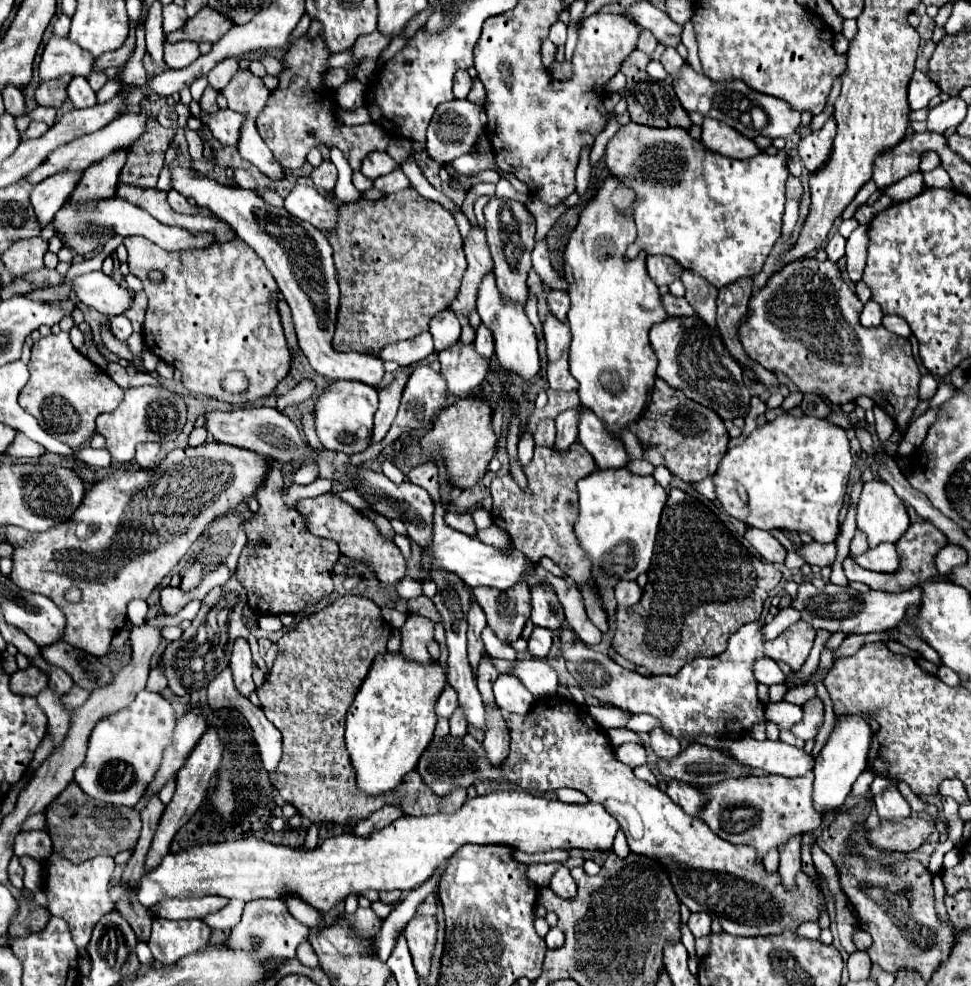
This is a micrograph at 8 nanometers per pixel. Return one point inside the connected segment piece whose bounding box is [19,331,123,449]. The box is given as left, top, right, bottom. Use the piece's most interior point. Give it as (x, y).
(66, 392)

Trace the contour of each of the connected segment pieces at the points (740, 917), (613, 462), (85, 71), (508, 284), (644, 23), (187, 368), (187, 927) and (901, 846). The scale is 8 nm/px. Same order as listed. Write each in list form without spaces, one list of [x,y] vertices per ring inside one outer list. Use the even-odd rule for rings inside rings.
[[[553,695],[553,697],[549,697],[549,699],[539,699],[539,701],[533,705],[533,711],[529,711],[529,715],[525,715],[525,717],[521,717],[521,715],[509,715],[509,717],[507,717],[507,723],[509,723],[509,727],[513,727],[513,731],[511,731],[511,753],[509,753],[509,757],[505,759],[505,763],[503,763],[501,767],[489,767],[489,761],[487,761],[485,757],[481,757],[481,755],[483,755],[483,745],[481,745],[479,741],[475,741],[471,735],[465,735],[465,739],[453,739],[451,735],[447,735],[447,737],[443,737],[443,739],[437,739],[437,737],[435,737],[435,739],[431,741],[431,745],[425,749],[425,753],[421,755],[419,765],[417,765],[419,775],[423,777],[425,783],[429,783],[429,787],[431,787],[433,793],[437,793],[437,795],[445,795],[445,793],[449,793],[449,791],[451,791],[453,787],[457,787],[457,785],[469,787],[471,783],[477,783],[477,781],[483,781],[483,779],[491,779],[491,781],[511,781],[511,783],[517,783],[519,787],[523,787],[523,789],[527,789],[527,791],[557,791],[559,787],[573,787],[573,789],[583,791],[593,803],[603,805],[603,807],[619,821],[621,829],[623,829],[625,835],[627,835],[627,841],[629,841],[629,847],[631,847],[633,853],[641,853],[641,855],[653,857],[653,859],[657,859],[663,867],[667,867],[669,877],[671,877],[671,883],[673,883],[673,889],[675,889],[675,893],[677,893],[677,897],[679,897],[681,903],[685,903],[691,911],[705,911],[705,909],[707,909],[709,915],[711,915],[715,921],[721,923],[723,931],[727,931],[727,933],[731,933],[731,935],[741,935],[741,937],[781,935],[781,933],[785,933],[785,931],[795,931],[803,921],[817,921],[817,919],[819,919],[819,913],[825,909],[825,899],[821,897],[821,893],[817,891],[817,887],[815,887],[813,881],[805,879],[805,875],[803,875],[803,879],[799,879],[799,875],[797,875],[797,895],[789,895],[789,893],[781,887],[781,881],[777,879],[777,873],[767,873],[767,871],[763,869],[763,865],[757,863],[757,853],[753,851],[753,847],[749,847],[749,845],[731,845],[729,841],[719,839],[719,837],[717,837],[717,835],[715,835],[701,819],[695,819],[695,817],[685,815],[683,809],[681,809],[677,803],[673,803],[673,801],[669,799],[667,793],[659,791],[657,787],[649,785],[647,781],[637,779],[637,777],[633,775],[633,769],[631,769],[629,765],[617,761],[617,759],[615,759],[615,753],[613,753],[613,747],[611,747],[611,743],[609,743],[609,739],[607,739],[607,735],[603,735],[603,733],[605,733],[603,727],[589,715],[589,711],[587,711],[585,707],[577,705],[575,701],[569,701],[569,699],[563,699],[563,697],[559,697],[559,695]]]
[[[577,409],[579,417],[579,443],[593,455],[599,469],[619,469],[625,467],[629,457],[625,453],[623,441],[605,431],[601,419],[589,409]]]
[[[53,35],[43,51],[39,63],[39,75],[43,81],[57,79],[65,73],[87,77],[93,69],[93,55],[73,43],[69,37]]]
[[[491,197],[485,205],[485,219],[487,219],[487,243],[491,249],[491,257],[495,261],[493,275],[497,279],[497,289],[501,291],[505,301],[517,303],[525,307],[529,289],[527,289],[527,273],[531,269],[531,251],[535,245],[535,219],[527,211],[523,203],[515,203],[503,197]]]
[[[637,1],[621,15],[637,23],[641,29],[651,31],[659,43],[673,45],[673,47],[681,43],[681,27],[675,25],[667,13],[663,13],[649,1]]]
[[[127,237],[125,247],[129,253],[127,259],[129,271],[143,281],[145,293],[149,297],[145,325],[143,325],[145,345],[161,361],[181,371],[183,375],[181,381],[189,391],[209,395],[213,399],[227,401],[227,403],[247,403],[247,401],[257,401],[275,389],[275,385],[289,371],[291,351],[287,347],[283,327],[275,307],[277,283],[269,275],[261,257],[249,245],[237,239],[225,245],[209,245],[207,249],[165,251],[157,243],[145,237]],[[151,271],[163,273],[163,281],[159,283],[151,281],[149,279]],[[231,371],[241,371],[249,381],[249,387],[239,395],[231,395],[221,387],[221,381]]]
[[[157,917],[153,921],[149,949],[157,961],[169,965],[205,947],[209,941],[209,935],[211,935],[211,929],[203,921],[197,921],[197,919],[169,921],[169,919]]]
[[[909,815],[899,821],[881,821],[881,827],[867,831],[867,837],[879,849],[913,851],[927,841],[935,825],[935,819],[927,821],[919,815]]]

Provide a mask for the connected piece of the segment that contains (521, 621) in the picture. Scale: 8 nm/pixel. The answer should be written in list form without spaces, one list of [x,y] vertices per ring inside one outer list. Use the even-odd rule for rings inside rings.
[[[517,581],[511,589],[475,587],[475,601],[487,615],[487,625],[507,645],[521,637],[521,631],[529,619],[529,587],[525,581]]]

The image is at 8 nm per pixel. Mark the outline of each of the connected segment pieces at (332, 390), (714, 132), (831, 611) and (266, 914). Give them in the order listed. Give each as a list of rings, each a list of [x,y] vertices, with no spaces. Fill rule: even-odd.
[[[349,379],[329,381],[329,385],[315,399],[315,409],[313,409],[315,431],[321,445],[331,451],[345,451],[347,455],[365,451],[371,441],[373,415],[377,411],[377,405],[379,401],[377,401],[375,387],[369,387],[361,381],[349,381]]]
[[[707,117],[703,121],[701,129],[703,129],[701,143],[715,153],[721,153],[721,155],[733,157],[733,159],[749,159],[759,153],[757,145],[751,139],[747,139],[745,135],[741,135],[727,123]]]
[[[801,583],[797,591],[797,599],[791,603],[791,607],[801,611],[801,619],[813,625],[815,629],[827,629],[831,633],[843,631],[847,635],[851,633],[879,633],[889,631],[899,625],[899,621],[905,617],[905,611],[913,605],[921,605],[923,591],[921,587],[913,587],[899,593],[889,591],[867,591],[859,593],[851,587],[839,587],[833,583],[827,583],[825,593],[815,589],[811,583]]]
[[[255,899],[245,905],[243,917],[237,927],[233,927],[229,939],[225,941],[227,947],[245,947],[245,949],[257,949],[263,959],[295,959],[295,949],[307,941],[309,927],[301,925],[287,909],[283,899]],[[255,939],[259,939],[259,945],[255,945]]]

